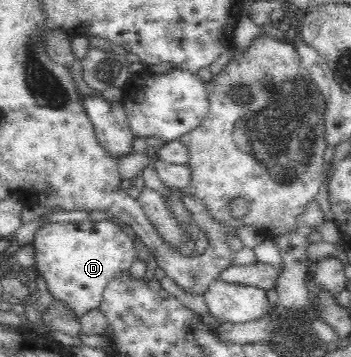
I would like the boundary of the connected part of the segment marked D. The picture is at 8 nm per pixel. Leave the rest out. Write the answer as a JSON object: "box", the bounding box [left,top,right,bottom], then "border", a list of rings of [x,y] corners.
{"box":[31,220,136,320],"border":[[[110,220],[85,223],[48,223],[35,231],[31,245],[35,259],[34,270],[43,277],[47,290],[51,293],[55,303],[63,304],[67,310],[71,310],[71,314],[77,320],[100,305],[107,285],[117,275],[127,272],[136,260],[133,239]]]}

